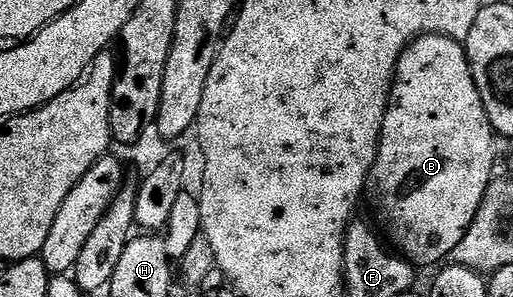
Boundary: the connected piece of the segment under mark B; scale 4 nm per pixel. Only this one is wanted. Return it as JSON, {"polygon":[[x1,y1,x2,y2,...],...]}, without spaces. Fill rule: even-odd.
{"polygon":[[423,34,420,38,412,40,399,58,399,63,395,69,395,81,391,83,391,95,387,101,387,111,383,117,377,156,371,166,371,175,367,177,367,185,365,187,366,201,371,201,371,206,375,209,376,216,383,221,383,226,387,229,388,235,386,234,386,237,389,239,389,242,389,237,391,237,392,243,390,242,390,245,408,262,419,268,435,265,435,267,438,267,444,260,450,259,453,248,457,248,457,244,461,244,461,236,465,236,469,224,473,224,473,216,477,216,477,208,481,208,481,200,493,180,493,175,496,173,496,171,494,172,495,141,497,141,497,135,495,129,491,126,489,116,485,112,485,104,481,100,481,92,477,92,477,84,473,80,473,72,469,68,469,60,467,59,464,43,452,38,446,38,440,34]]}

